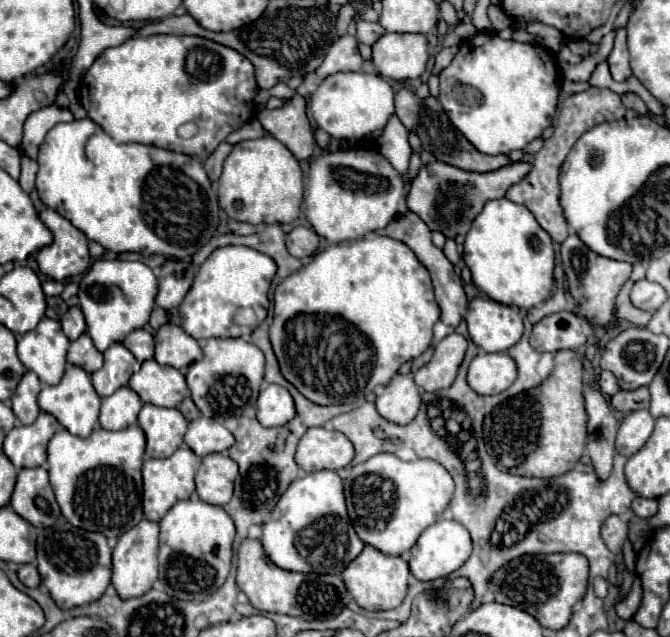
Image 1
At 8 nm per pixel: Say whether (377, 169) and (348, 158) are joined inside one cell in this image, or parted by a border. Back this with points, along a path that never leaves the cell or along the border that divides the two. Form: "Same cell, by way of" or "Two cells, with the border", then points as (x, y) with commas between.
Same cell, by way of (363, 166)

